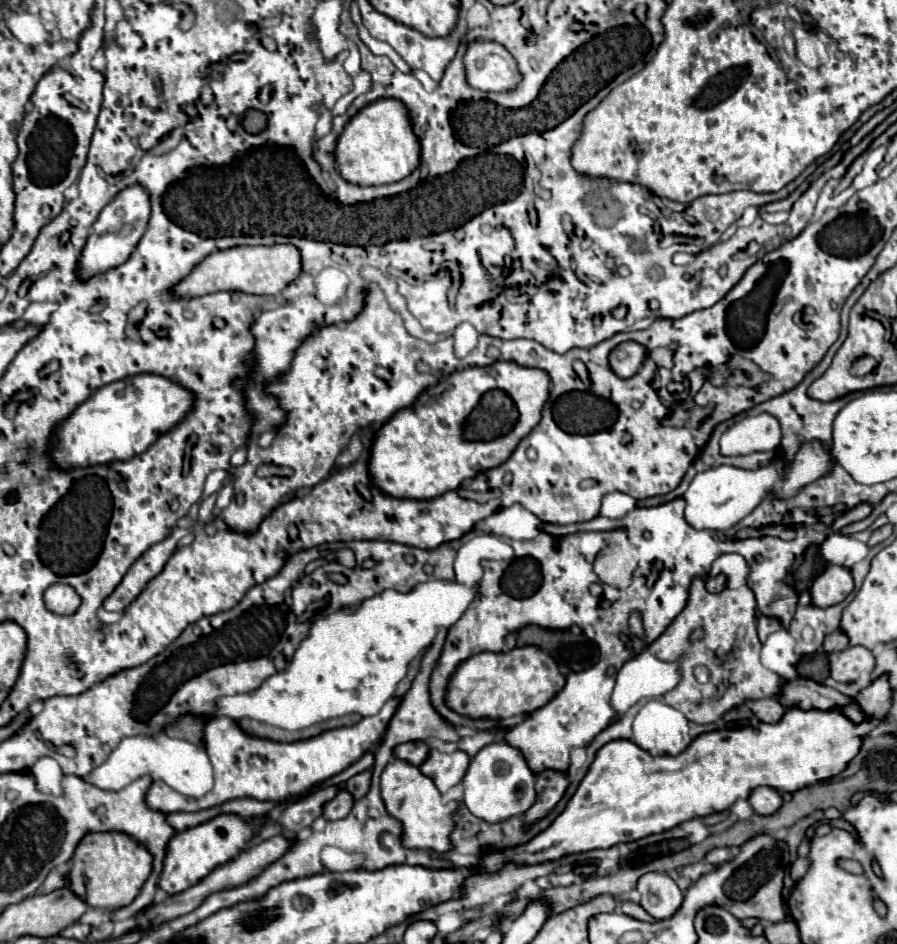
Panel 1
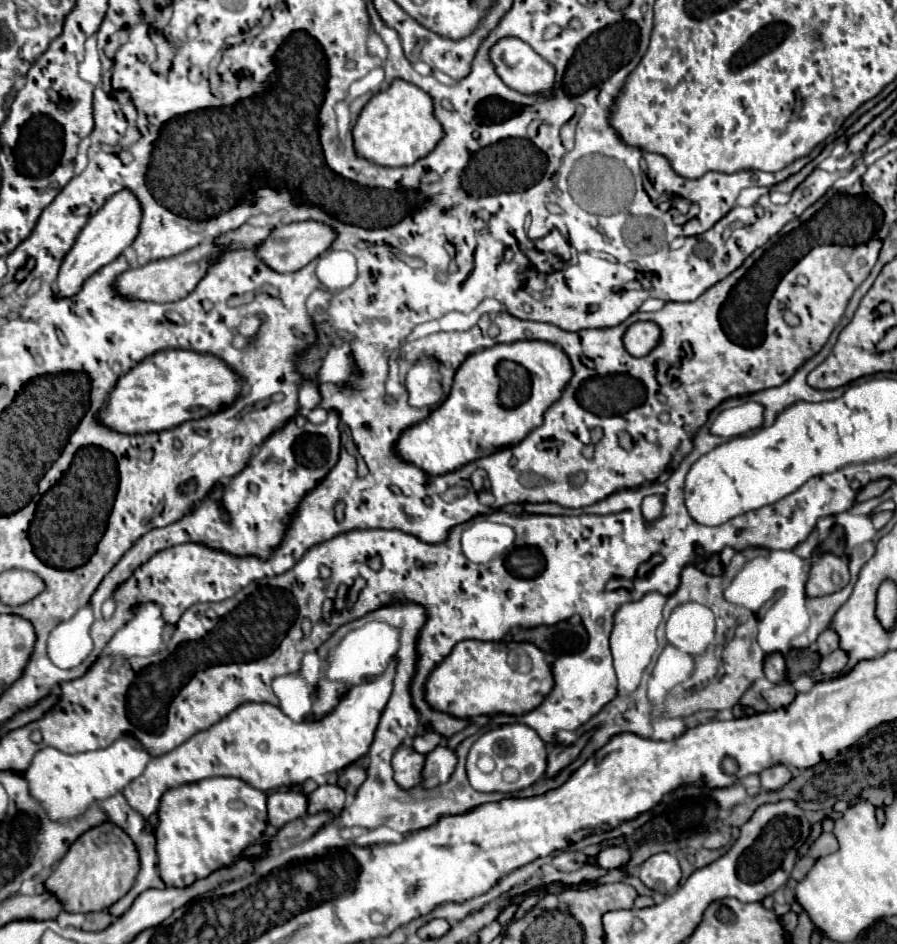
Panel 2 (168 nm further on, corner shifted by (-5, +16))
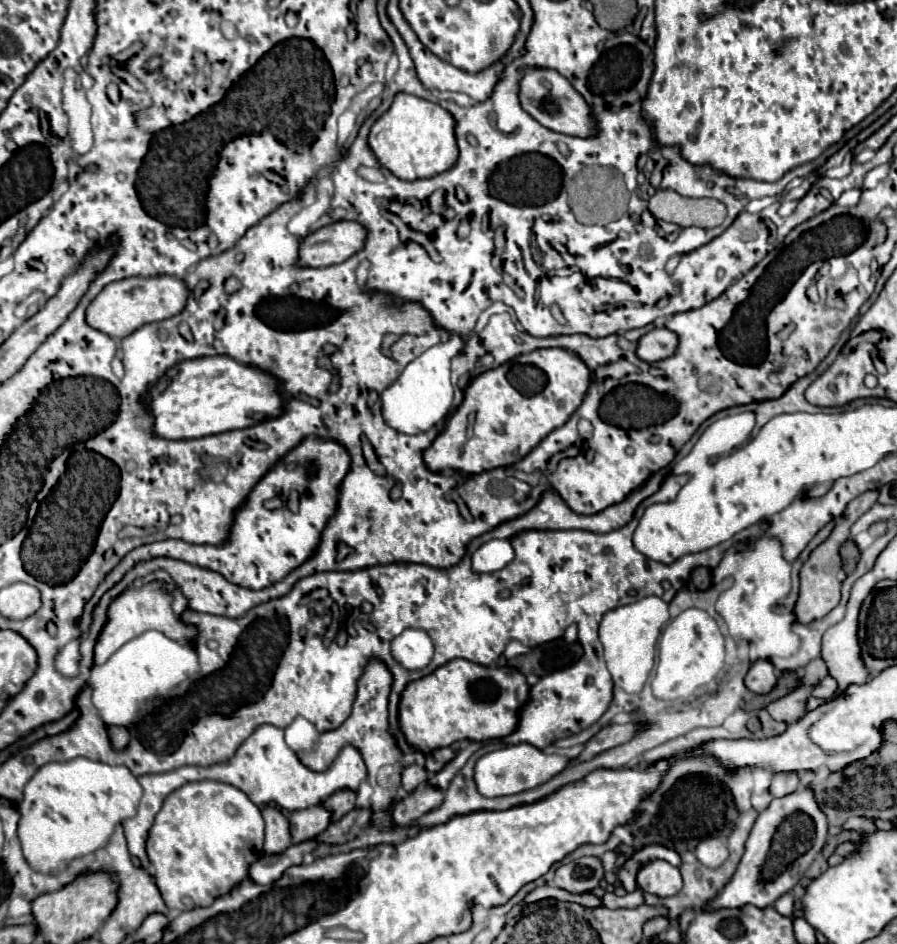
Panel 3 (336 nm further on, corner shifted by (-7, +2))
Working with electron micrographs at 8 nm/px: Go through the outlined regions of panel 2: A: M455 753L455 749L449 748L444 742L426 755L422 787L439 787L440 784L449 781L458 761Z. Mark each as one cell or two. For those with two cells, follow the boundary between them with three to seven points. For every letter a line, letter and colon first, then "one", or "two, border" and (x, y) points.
A: one

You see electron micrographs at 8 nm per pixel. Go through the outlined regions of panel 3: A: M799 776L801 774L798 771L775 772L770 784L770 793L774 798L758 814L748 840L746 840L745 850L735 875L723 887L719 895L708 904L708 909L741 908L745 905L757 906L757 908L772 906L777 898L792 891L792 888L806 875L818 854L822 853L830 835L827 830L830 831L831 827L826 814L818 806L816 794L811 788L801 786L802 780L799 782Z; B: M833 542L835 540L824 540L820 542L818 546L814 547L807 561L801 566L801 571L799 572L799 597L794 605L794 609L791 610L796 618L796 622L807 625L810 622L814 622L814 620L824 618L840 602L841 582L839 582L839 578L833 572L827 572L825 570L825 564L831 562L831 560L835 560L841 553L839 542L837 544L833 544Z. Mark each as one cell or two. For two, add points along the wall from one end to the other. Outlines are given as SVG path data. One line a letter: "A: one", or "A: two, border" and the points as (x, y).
A: two, border (801, 787), (784, 796), (774, 797)
B: one

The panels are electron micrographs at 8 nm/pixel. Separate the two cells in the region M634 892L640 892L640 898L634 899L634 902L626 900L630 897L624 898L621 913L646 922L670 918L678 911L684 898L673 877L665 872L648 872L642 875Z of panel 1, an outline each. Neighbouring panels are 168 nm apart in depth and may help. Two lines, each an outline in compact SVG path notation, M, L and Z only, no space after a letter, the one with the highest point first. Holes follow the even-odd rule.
M648 872L642 875L634 892L640 892L640 898L637 897L640 906L653 916L655 921L673 916L684 898L673 877L665 872Z
M626 897L622 900L622 907L620 908L621 913L626 914L626 916L630 916L630 918L635 918L636 920L646 921L646 922L653 922L655 919L653 916L650 916L642 906L638 900L634 899L634 902L630 902L630 897Z

